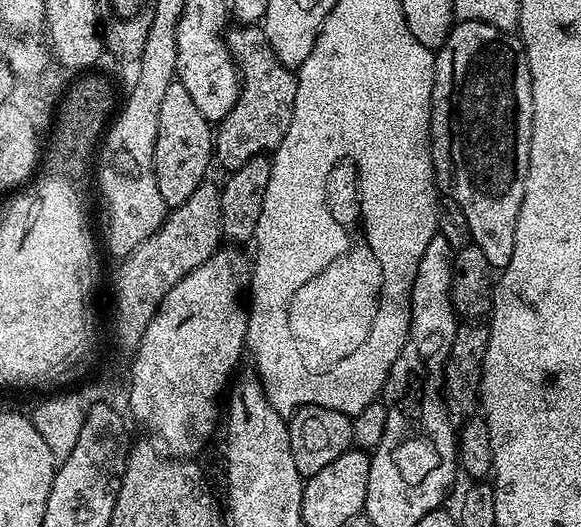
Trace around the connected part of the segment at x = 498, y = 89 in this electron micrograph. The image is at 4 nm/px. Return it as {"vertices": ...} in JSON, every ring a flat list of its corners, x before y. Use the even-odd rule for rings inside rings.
{"vertices":[[462,20,454,23,451,34,443,47,436,49,433,62,433,117,429,127,429,138,433,141,433,171,442,193,445,192,452,203,458,204,467,214,467,226,471,226,471,242,483,250,487,262,491,262,494,270,500,270,511,262,511,254,515,254,515,226,519,218,519,206,523,202,523,190,527,186,527,170,531,154,531,134,533,133,533,91,531,90,531,70,527,62,525,46,516,35,500,32,487,22]]}

